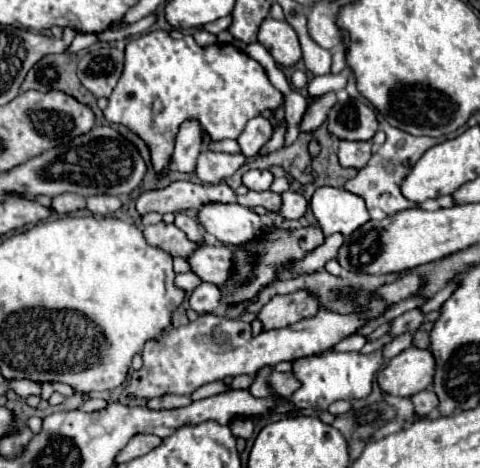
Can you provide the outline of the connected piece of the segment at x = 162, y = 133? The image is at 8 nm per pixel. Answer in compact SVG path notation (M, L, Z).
M155 30L143 34L139 40L129 40L129 44L125 46L123 76L119 78L117 88L109 96L109 104L103 114L111 124L123 124L137 136L141 136L151 148L155 170L161 172L169 164L171 148L175 144L175 132L179 130L179 124L183 124L183 120L195 116L213 140L237 138L243 132L247 120L259 116L263 110L277 108L281 104L281 98L281 92L269 82L265 68L253 58L245 56L245 52L237 50L233 44L197 46L191 34L185 34L181 40L175 40L169 32Z

